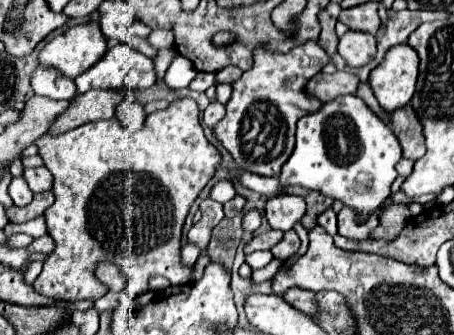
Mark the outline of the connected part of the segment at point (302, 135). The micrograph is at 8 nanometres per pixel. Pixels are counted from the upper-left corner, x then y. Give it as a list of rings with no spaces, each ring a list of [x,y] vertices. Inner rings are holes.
[[[345,94],[325,102],[317,112],[303,116],[297,122],[297,144],[289,160],[279,172],[283,186],[303,186],[321,192],[329,198],[339,198],[355,208],[357,218],[379,214],[383,202],[391,194],[391,184],[397,178],[395,164],[403,150],[391,126],[383,122],[359,96]]]

